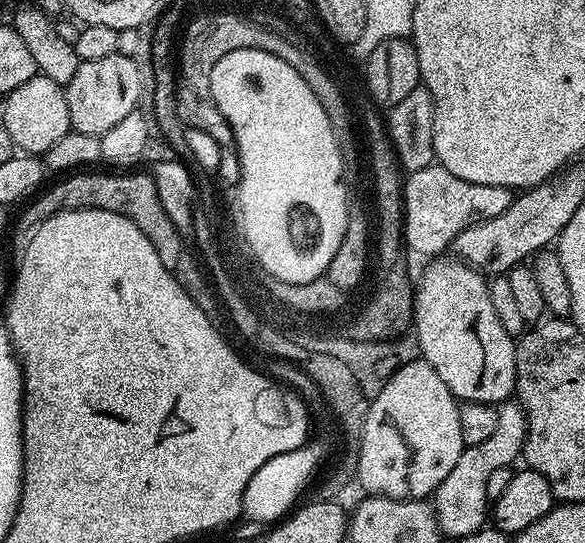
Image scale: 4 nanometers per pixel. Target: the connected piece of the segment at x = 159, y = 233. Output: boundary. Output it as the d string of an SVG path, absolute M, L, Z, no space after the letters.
M74 171L63 179L59 185L51 187L47 193L39 192L33 198L35 200L22 213L18 225L25 231L37 229L41 221L46 221L52 215L62 213L66 209L99 209L100 211L112 211L116 215L124 215L128 221L136 223L142 234L156 247L156 255L160 255L160 263L164 267L174 271L177 261L184 254L183 234L178 233L176 226L164 211L157 195L156 183L149 172L134 173L138 171L106 171L110 173L90 173L94 171Z

